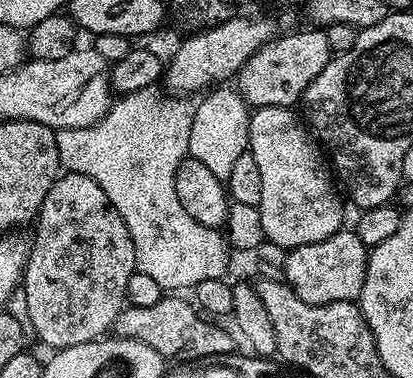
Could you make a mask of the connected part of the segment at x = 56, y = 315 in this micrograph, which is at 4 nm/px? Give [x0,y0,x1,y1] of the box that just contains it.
[22,171,136,349]

